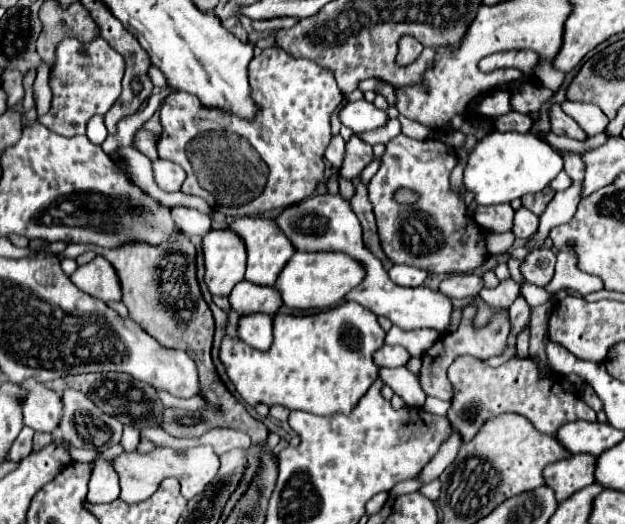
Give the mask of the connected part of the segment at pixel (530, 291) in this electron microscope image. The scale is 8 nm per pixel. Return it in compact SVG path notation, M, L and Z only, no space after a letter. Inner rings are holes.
M522 281L520 293L522 293L522 297L524 297L532 307L542 305L542 303L548 303L548 299L550 299L550 293L546 293L542 287L536 287L536 285L528 283L528 281Z

